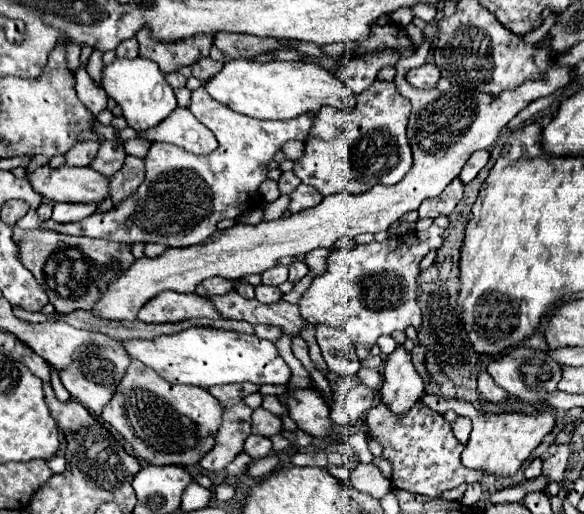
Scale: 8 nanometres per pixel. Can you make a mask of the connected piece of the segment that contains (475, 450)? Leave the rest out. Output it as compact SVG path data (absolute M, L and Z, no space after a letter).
M424 394L420 398L430 410L434 412L446 412L454 410L458 416L468 416L474 424L470 440L462 452L462 464L470 470L478 470L482 474L492 474L496 478L508 478L514 476L526 458L536 450L536 446L542 442L542 438L552 430L554 426L554 414L542 412L542 414L482 414L478 412L470 402L466 400L446 400L436 394Z

